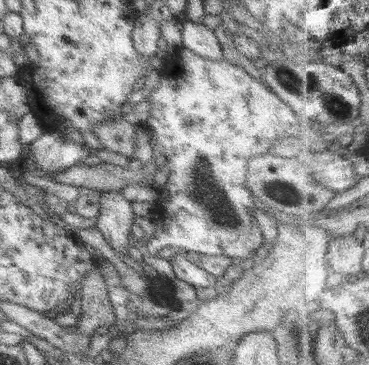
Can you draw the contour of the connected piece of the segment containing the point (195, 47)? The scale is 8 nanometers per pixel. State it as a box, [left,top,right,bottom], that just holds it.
[179,19,222,61]

